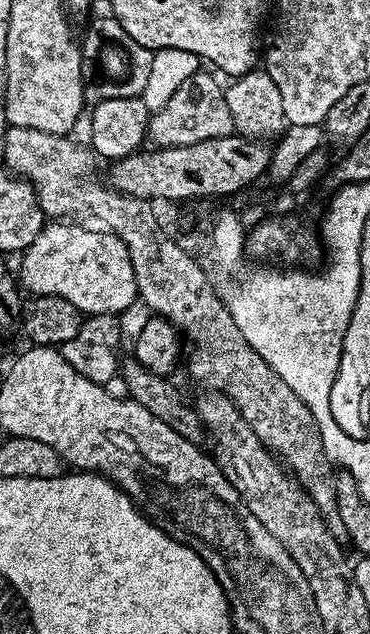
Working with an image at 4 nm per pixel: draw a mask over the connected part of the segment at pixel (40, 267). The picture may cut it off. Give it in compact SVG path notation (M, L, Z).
M51 220L44 225L37 240L33 240L33 244L29 244L29 248L22 251L19 260L17 278L22 289L26 293L28 290L28 295L61 296L69 300L69 304L82 310L84 315L114 314L119 316L122 315L122 310L129 309L134 302L137 302L139 288L135 283L135 269L131 263L130 252L127 250L127 245L116 234L90 230L88 226L72 224L67 220Z

